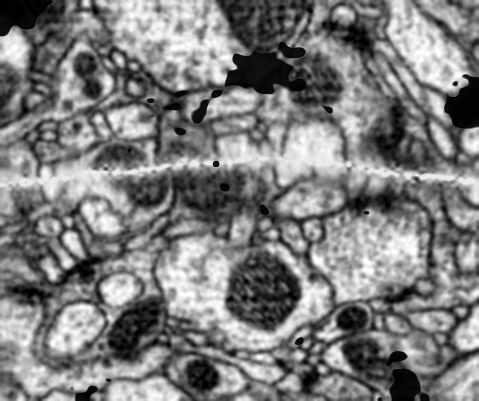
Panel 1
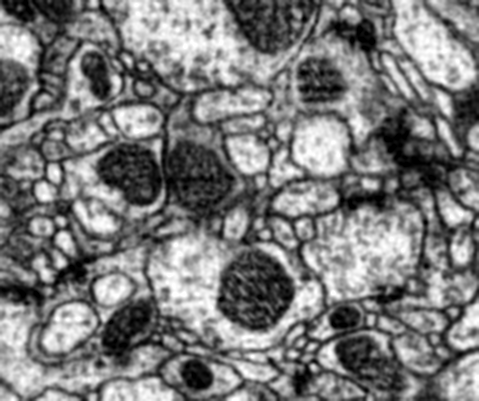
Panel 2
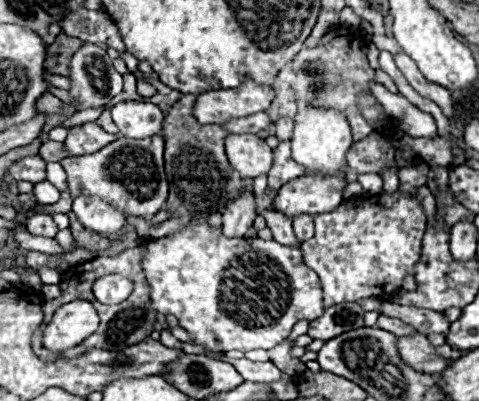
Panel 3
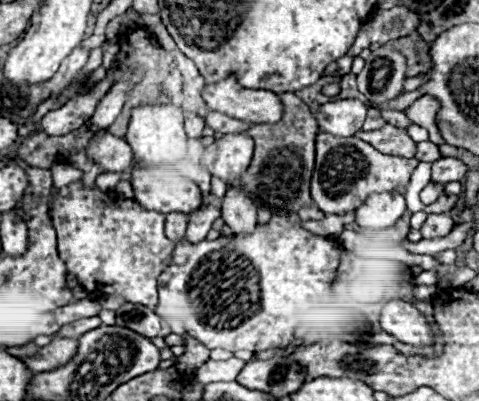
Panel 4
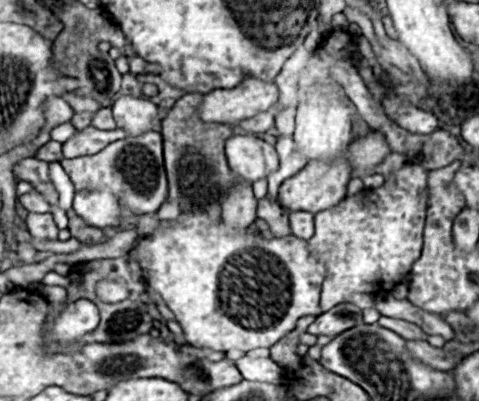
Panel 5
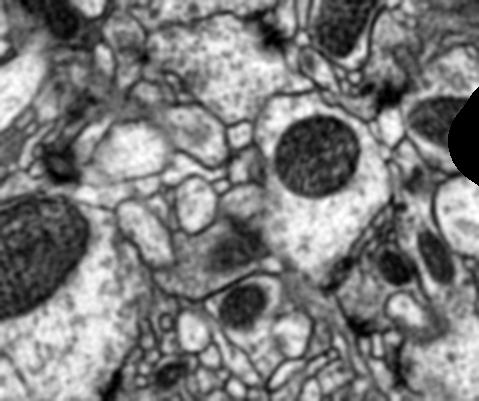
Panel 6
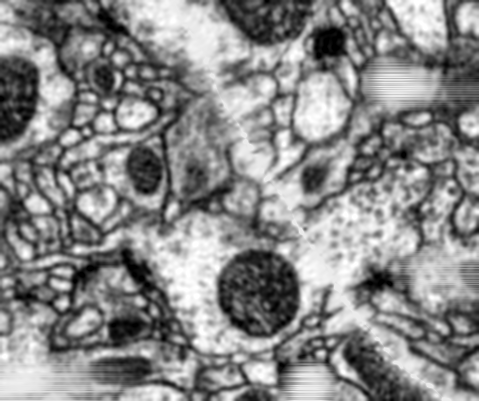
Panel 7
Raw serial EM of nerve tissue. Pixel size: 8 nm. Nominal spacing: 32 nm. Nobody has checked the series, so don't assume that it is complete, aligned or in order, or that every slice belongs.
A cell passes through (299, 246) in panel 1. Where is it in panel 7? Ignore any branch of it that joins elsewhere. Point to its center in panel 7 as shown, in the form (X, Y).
(269, 212)

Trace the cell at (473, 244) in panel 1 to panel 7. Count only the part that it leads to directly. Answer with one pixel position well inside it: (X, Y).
(467, 218)

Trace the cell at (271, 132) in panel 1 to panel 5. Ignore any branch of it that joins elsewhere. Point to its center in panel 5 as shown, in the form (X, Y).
(285, 121)

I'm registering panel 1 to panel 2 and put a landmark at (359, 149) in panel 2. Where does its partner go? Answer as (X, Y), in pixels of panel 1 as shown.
(352, 152)

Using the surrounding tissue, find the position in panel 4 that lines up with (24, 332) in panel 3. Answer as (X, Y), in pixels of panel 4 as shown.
(454, 332)

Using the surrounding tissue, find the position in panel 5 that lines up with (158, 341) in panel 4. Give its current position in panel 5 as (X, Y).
(320, 341)

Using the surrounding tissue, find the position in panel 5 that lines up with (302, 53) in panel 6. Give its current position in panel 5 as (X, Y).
(357, 310)

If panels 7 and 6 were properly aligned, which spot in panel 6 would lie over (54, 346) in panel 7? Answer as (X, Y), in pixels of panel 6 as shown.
(437, 329)

